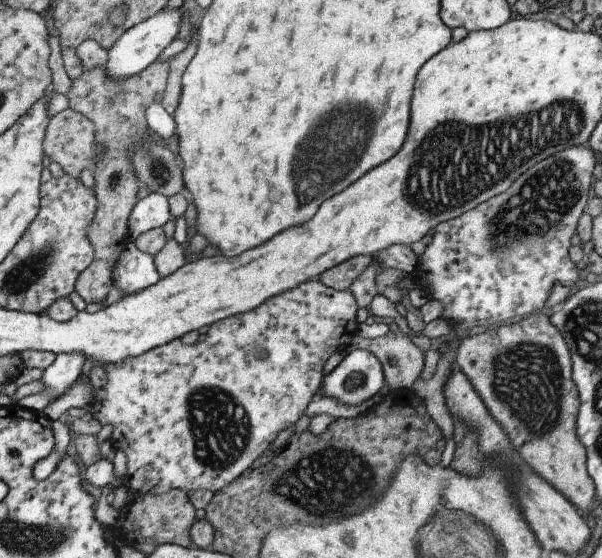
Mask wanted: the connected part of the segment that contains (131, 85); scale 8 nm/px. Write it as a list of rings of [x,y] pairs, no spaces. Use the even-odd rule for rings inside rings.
[[[168,59],[154,60],[148,64],[142,72],[128,76],[128,78],[108,78],[104,68],[96,67],[85,70],[74,78],[71,88],[64,96],[68,100],[68,107],[84,118],[88,118],[94,126],[94,142],[98,142],[98,150],[102,150],[102,156],[98,156],[94,166],[94,190],[95,212],[88,224],[86,238],[93,250],[92,262],[78,274],[73,290],[86,305],[102,302],[107,296],[112,283],[111,272],[114,264],[120,257],[122,250],[130,243],[126,236],[126,222],[128,214],[138,202],[136,194],[139,186],[130,158],[134,152],[134,140],[136,136],[146,136],[144,110],[148,104],[158,102],[163,104],[163,93],[168,74]]]

